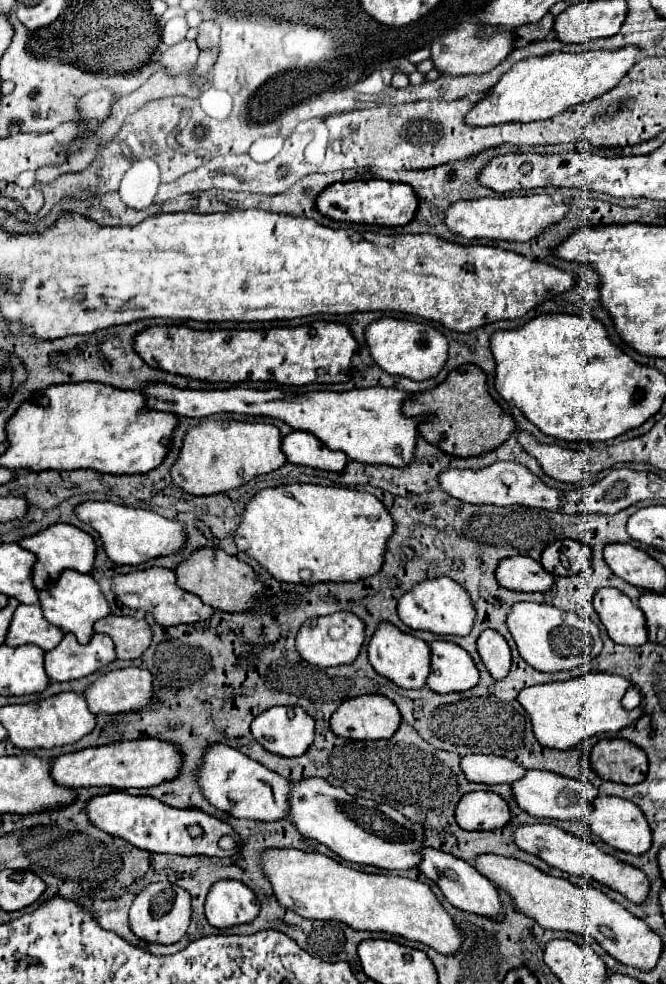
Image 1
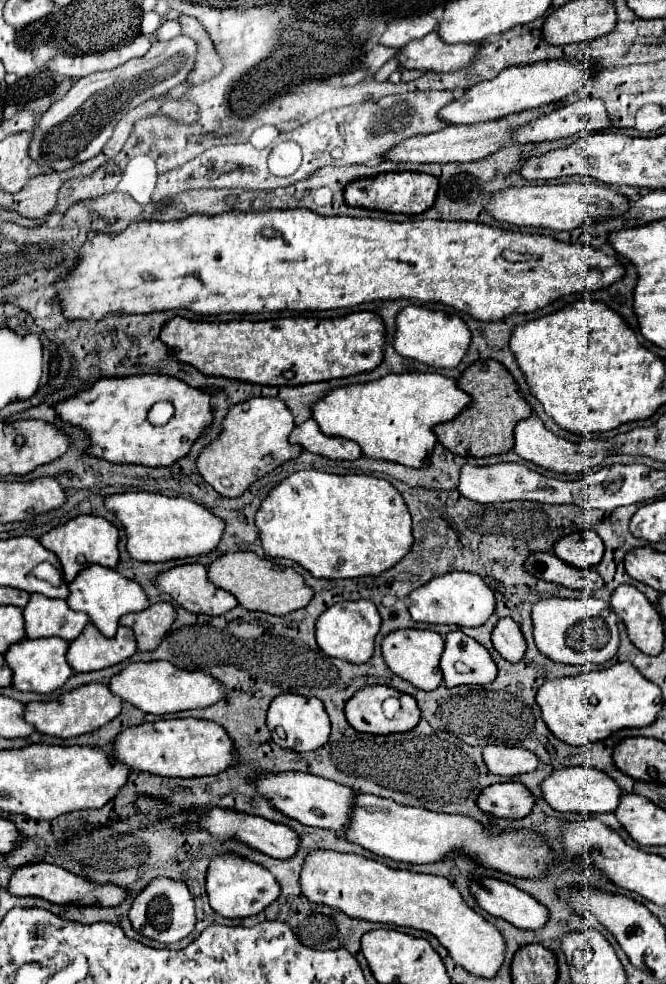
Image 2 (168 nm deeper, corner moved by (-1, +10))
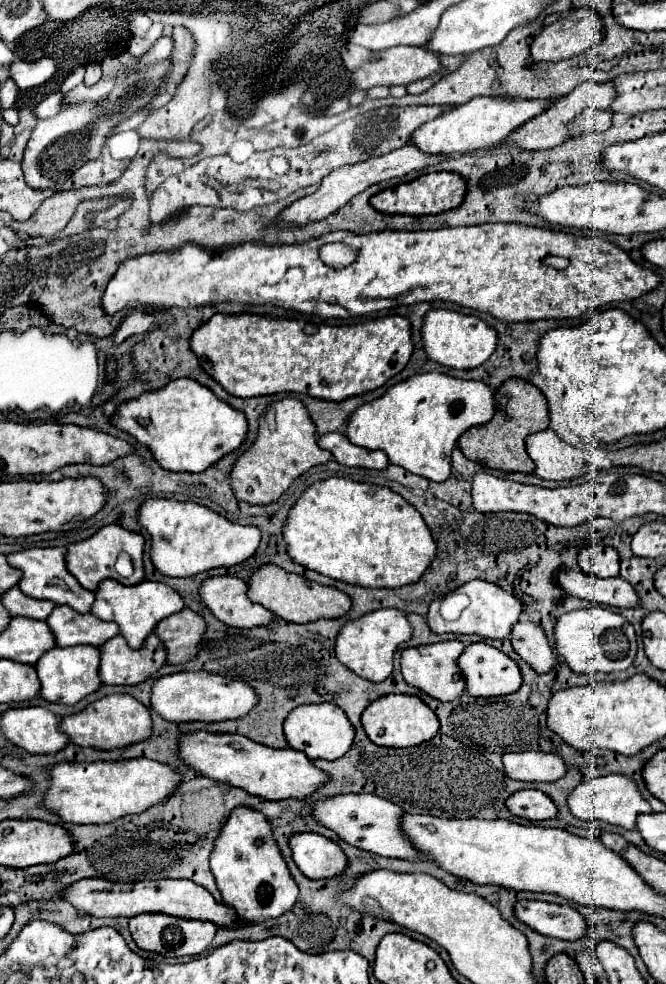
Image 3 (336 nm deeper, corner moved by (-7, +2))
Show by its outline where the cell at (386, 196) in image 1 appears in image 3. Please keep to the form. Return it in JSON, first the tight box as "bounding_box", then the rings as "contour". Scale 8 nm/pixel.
{"bounding_box":[370,173,464,217],"contour":[[[428,173],[428,175],[420,175],[418,179],[410,183],[402,183],[392,189],[376,193],[370,199],[370,205],[376,211],[388,213],[388,215],[422,217],[422,215],[438,215],[442,211],[454,209],[456,205],[460,205],[460,199],[464,199],[464,179],[462,177],[456,177],[456,173]]]}

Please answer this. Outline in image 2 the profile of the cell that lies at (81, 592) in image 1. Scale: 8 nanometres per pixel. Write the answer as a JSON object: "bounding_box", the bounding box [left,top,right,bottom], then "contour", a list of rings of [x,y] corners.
{"bounding_box":[66,565,150,637],"contour":[[[88,565],[68,587],[70,587],[70,597],[66,601],[68,601],[70,609],[88,613],[92,625],[96,625],[100,629],[100,633],[106,637],[114,637],[122,615],[150,607],[148,595],[140,583],[126,579],[124,575],[116,573],[114,569],[102,567],[102,565]]]}

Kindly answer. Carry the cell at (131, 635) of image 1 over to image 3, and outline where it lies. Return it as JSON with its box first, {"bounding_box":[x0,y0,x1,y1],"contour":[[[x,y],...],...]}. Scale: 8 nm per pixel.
{"bounding_box":[154,607,206,665],"contour":[[[184,607],[182,611],[160,621],[154,629],[162,645],[166,647],[166,657],[170,665],[180,665],[188,657],[196,655],[196,645],[202,639],[206,625],[198,613]]]}

